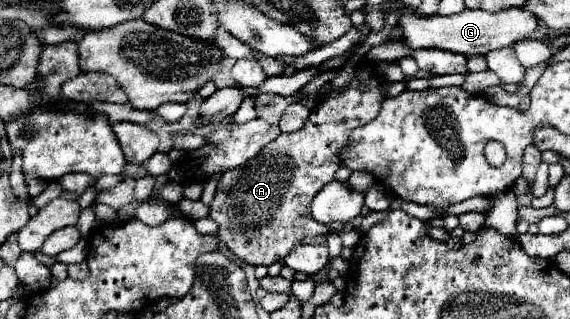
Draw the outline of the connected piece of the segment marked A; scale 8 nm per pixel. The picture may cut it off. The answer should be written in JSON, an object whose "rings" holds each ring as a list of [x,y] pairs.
{"rings":[[[359,62],[349,86],[335,98],[325,96],[301,130],[281,134],[247,164],[227,170],[221,176],[215,200],[209,206],[209,218],[217,222],[217,238],[235,258],[251,266],[271,266],[275,262],[283,262],[285,254],[293,252],[299,244],[325,244],[329,228],[313,222],[309,202],[335,178],[335,172],[341,168],[337,166],[337,150],[345,146],[349,130],[365,126],[365,122],[371,122],[379,114],[385,96],[381,82],[377,82],[383,78],[377,72],[379,70],[375,66]]]}

